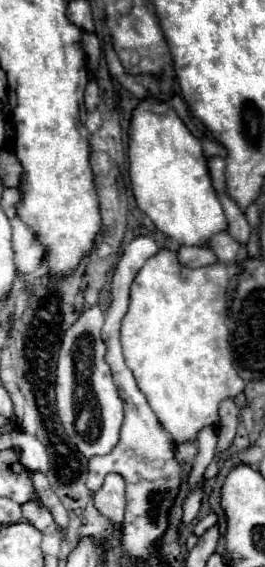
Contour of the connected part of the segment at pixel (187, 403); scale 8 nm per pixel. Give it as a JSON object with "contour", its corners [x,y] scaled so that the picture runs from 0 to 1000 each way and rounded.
{"contour":[[[604,439],[498,499],[491,538],[453,573],[468,633],[574,725],[664,781],[740,774],[762,753],[815,750],[830,707],[891,700],[928,683],[875,644],[860,608],[845,534],[860,489],[860,467],[717,474],[679,464],[672,446]]]}

